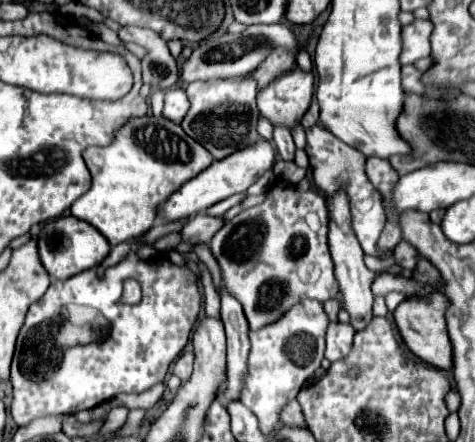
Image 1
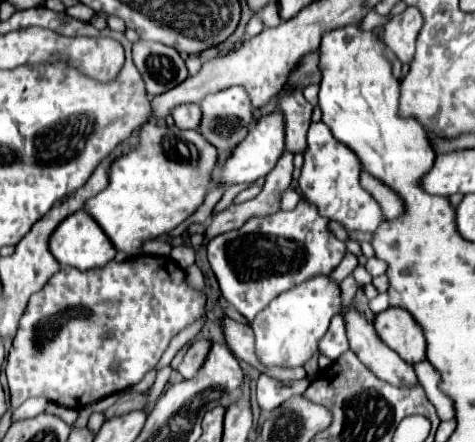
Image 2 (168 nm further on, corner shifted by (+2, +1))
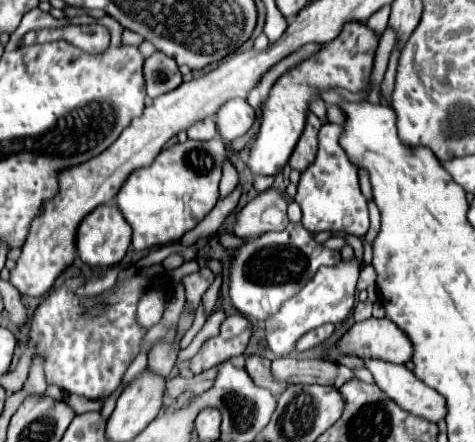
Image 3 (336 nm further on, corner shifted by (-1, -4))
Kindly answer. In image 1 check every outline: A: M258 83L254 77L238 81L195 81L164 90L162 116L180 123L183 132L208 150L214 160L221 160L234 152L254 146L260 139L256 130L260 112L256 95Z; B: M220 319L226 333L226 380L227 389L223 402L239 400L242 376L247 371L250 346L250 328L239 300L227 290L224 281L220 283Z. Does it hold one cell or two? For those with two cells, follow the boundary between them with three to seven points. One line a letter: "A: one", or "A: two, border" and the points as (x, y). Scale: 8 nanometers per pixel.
A: two, border (184, 86), (183, 89), (186, 93), (189, 107), (182, 116), (181, 123)
B: one

